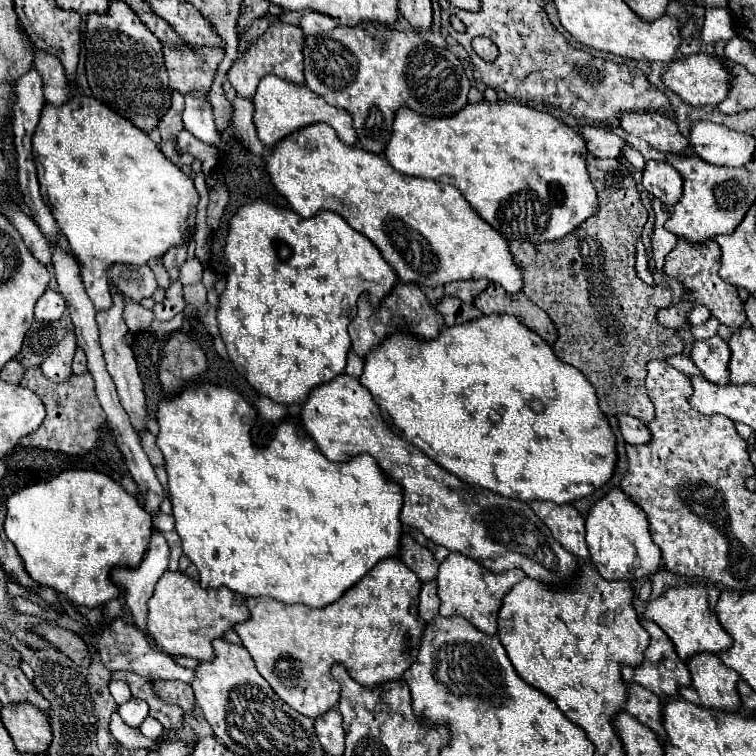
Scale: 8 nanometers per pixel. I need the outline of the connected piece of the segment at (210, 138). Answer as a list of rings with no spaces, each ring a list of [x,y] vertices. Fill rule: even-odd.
[[[188,94],[182,120],[184,120],[184,128],[204,144],[214,144],[214,146],[220,144],[220,136],[212,118],[212,106],[208,100]]]

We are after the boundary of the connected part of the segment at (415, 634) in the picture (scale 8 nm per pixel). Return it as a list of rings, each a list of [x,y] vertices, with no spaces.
[[[388,558],[376,564],[356,586],[352,586],[340,600],[326,608],[308,608],[308,606],[290,606],[274,598],[248,598],[246,606],[250,608],[252,618],[236,624],[234,630],[242,638],[244,648],[256,662],[258,672],[274,688],[274,692],[294,710],[304,716],[318,718],[324,712],[332,710],[338,704],[338,686],[330,674],[334,664],[342,664],[352,680],[366,688],[378,688],[384,682],[400,680],[404,672],[416,662],[422,634],[426,622],[418,614],[418,592],[422,582],[418,576],[398,558]]]

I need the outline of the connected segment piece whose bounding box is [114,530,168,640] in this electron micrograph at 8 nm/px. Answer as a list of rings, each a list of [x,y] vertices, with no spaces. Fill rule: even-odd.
[[[156,530],[156,532],[152,534],[150,546],[148,546],[142,562],[140,562],[136,568],[122,568],[122,570],[118,570],[118,572],[114,574],[114,582],[116,582],[116,584],[124,590],[124,594],[126,594],[126,604],[128,604],[130,610],[132,610],[132,618],[134,618],[134,622],[136,622],[136,628],[138,628],[148,640],[152,640],[152,638],[148,636],[148,626],[146,626],[146,604],[148,604],[148,600],[150,600],[152,594],[154,594],[156,582],[160,580],[160,576],[162,576],[166,570],[168,570],[168,544],[166,544],[164,536]]]

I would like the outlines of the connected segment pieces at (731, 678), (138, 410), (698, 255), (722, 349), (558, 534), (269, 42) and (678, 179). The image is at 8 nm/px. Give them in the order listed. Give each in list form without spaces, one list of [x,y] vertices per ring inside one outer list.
[[[696,654],[688,662],[692,674],[692,686],[682,688],[680,696],[702,708],[712,708],[720,712],[738,712],[740,696],[736,692],[736,682],[740,674],[714,654]]]
[[[112,290],[112,298],[114,298],[114,306],[110,310],[104,310],[104,312],[96,314],[96,322],[98,322],[98,328],[100,328],[100,342],[102,342],[104,358],[106,358],[106,364],[108,364],[108,372],[110,372],[110,376],[112,376],[116,388],[118,388],[120,402],[122,402],[124,410],[128,412],[134,430],[138,432],[138,436],[142,436],[144,430],[146,430],[144,422],[146,422],[148,414],[146,414],[146,398],[144,398],[144,390],[142,390],[142,380],[138,376],[138,366],[136,366],[136,360],[134,360],[134,354],[132,354],[130,346],[124,340],[124,336],[128,332],[128,328],[122,320],[122,310],[124,310],[126,300],[116,290]]]
[[[678,238],[678,246],[666,256],[664,262],[664,272],[672,278],[676,278],[686,292],[690,292],[692,300],[696,304],[702,304],[706,308],[710,308],[712,316],[730,328],[738,328],[746,322],[746,312],[744,312],[744,304],[738,298],[738,292],[734,290],[734,286],[726,286],[726,282],[722,282],[722,278],[718,276],[720,270],[720,246],[710,240],[706,244],[690,244],[684,242],[682,238]]]
[[[712,336],[708,340],[696,340],[690,358],[700,368],[706,380],[718,386],[726,386],[730,382],[728,380],[730,348],[720,336]]]
[[[532,502],[530,508],[538,518],[550,528],[554,538],[576,558],[590,560],[588,546],[584,540],[584,518],[572,504],[554,504],[554,502]]]
[[[284,22],[272,24],[262,36],[258,36],[258,40],[254,44],[250,44],[246,54],[240,60],[236,60],[232,64],[232,68],[228,70],[228,78],[230,78],[236,94],[240,98],[252,100],[258,82],[266,74],[272,74],[272,72],[276,72],[276,76],[282,78],[282,80],[288,80],[288,82],[294,82],[294,84],[304,84],[304,66],[302,66],[304,56],[302,56],[302,50],[304,50],[304,34],[298,26],[284,24]]]
[[[646,162],[642,186],[648,194],[660,200],[662,210],[668,212],[682,196],[682,176],[668,162]]]

